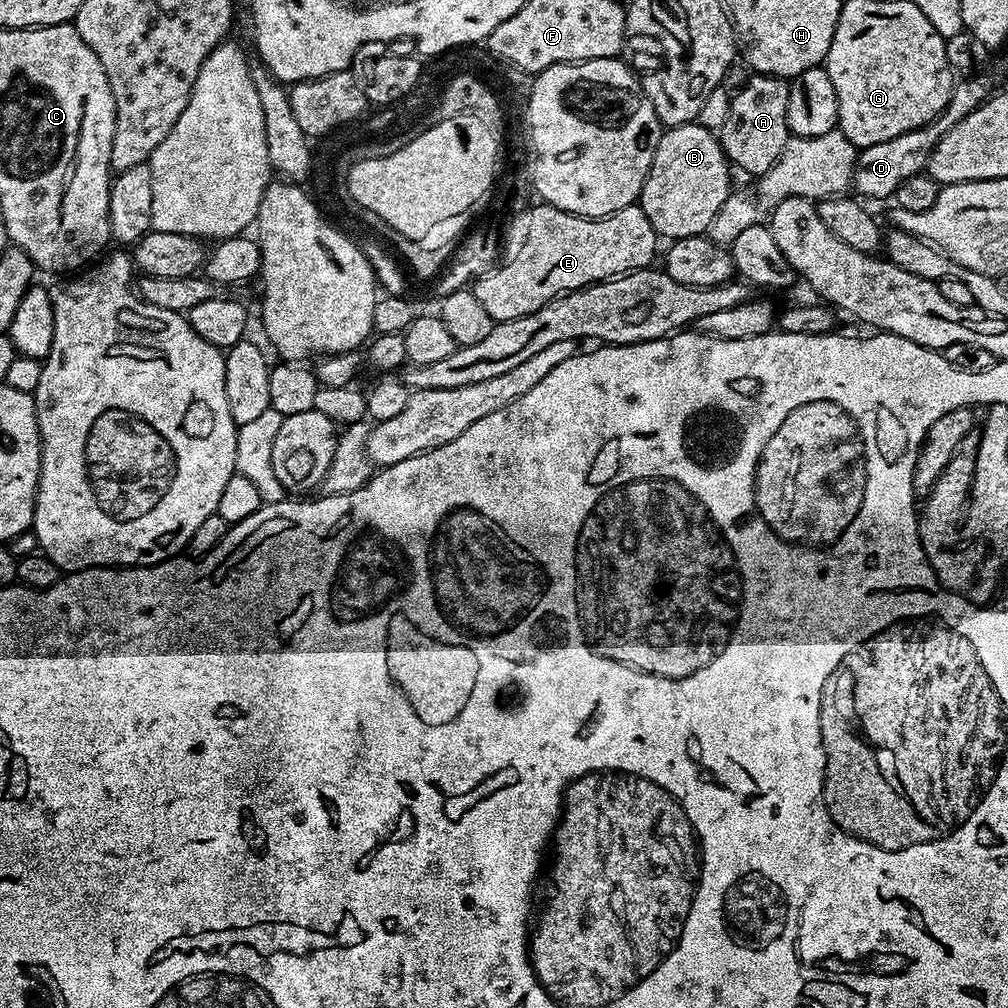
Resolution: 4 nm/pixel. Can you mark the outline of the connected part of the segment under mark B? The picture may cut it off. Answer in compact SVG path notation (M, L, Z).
M699 122L665 127L638 201L657 237L668 236L669 241L674 241L705 235L710 222L714 222L714 214L733 191L728 168L730 161L713 129L704 128Z

